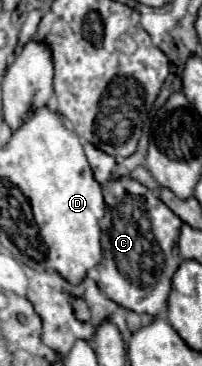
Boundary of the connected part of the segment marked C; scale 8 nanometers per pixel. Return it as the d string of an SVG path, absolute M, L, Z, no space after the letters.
M111 180L107 214L101 220L103 260L99 262L99 288L117 304L157 316L165 312L173 270L181 264L177 240L183 222L143 184L135 180Z

